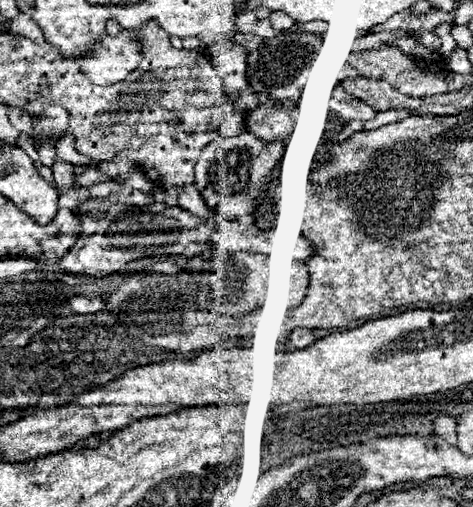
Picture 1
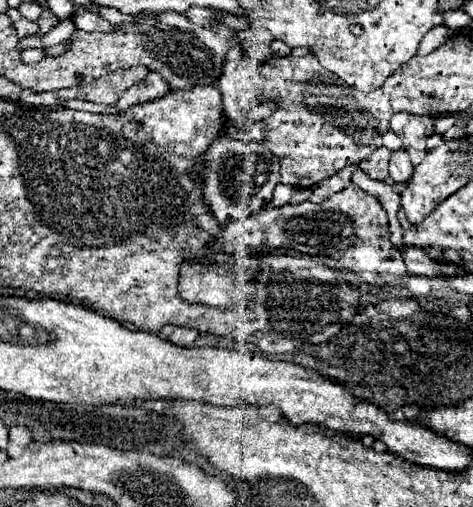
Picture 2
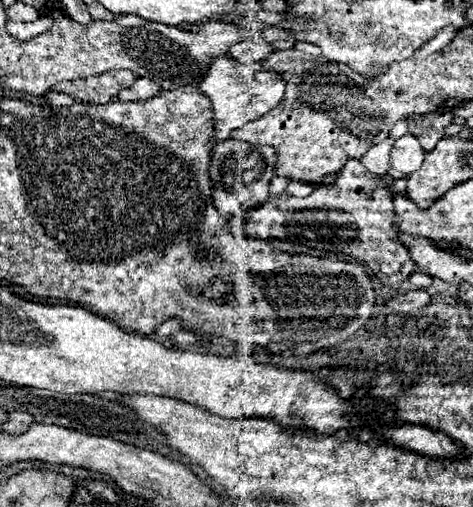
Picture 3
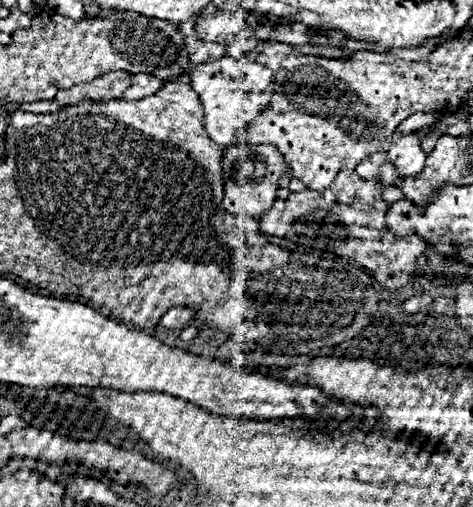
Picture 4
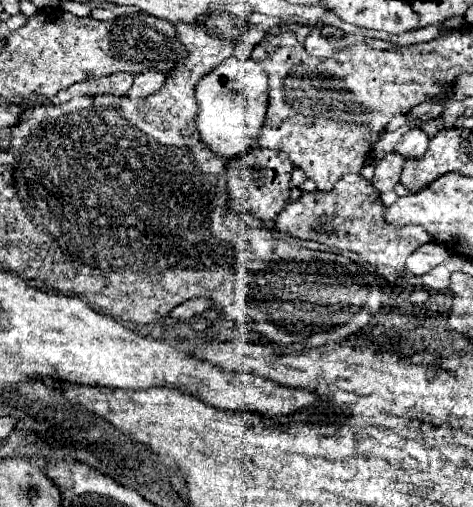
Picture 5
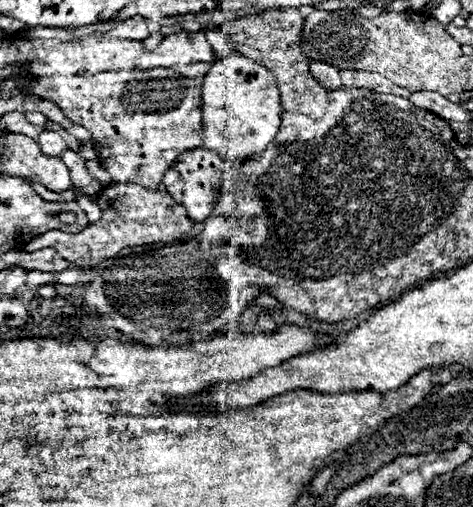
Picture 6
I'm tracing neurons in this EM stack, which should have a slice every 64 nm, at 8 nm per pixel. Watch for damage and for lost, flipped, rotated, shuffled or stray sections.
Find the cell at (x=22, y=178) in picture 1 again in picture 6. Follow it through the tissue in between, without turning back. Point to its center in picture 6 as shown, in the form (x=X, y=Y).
(x=3, y=154)

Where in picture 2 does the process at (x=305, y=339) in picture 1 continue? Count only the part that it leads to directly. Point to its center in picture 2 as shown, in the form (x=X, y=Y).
(x=182, y=337)

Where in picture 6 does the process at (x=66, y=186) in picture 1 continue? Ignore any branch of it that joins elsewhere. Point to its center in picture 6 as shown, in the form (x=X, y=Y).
(x=51, y=145)

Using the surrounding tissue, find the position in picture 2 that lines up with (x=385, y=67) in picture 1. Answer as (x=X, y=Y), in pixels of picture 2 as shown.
(x=105, y=58)

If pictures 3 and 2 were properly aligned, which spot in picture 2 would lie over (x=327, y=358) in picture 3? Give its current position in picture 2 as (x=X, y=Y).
(x=317, y=355)

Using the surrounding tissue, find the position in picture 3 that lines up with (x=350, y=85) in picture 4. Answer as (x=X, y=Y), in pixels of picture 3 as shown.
(x=358, y=83)

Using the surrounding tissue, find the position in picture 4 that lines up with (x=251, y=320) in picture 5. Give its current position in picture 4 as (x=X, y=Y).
(x=248, y=324)

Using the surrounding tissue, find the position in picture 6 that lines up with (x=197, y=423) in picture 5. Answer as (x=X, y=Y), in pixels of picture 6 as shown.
(x=268, y=425)

